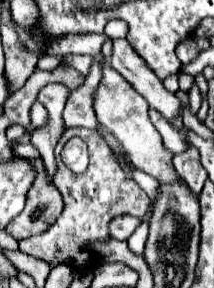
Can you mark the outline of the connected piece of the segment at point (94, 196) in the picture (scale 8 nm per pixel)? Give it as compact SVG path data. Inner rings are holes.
M87 128L65 130L65 134L59 138L57 148L55 148L57 158L59 158L61 148L65 146L65 142L73 136L79 136L87 144L89 166L85 172L75 174L65 164L57 164L59 170L55 174L53 184L59 188L63 202L65 202L65 208L63 208L61 216L57 218L57 222L47 232L31 236L27 240L19 240L19 250L49 262L51 266L57 266L57 262L67 262L67 264L73 264L75 268L89 270L91 264L97 260L95 260L93 252L89 248L85 248L85 244L91 240L107 240L109 238L107 226L119 214L131 214L131 216L143 218L147 214L147 208L149 208L149 198L137 186L137 182L127 180L119 161L105 140Z

